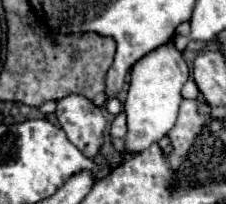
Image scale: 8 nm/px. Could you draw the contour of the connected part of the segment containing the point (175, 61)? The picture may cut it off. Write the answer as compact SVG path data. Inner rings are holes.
M170 41L150 51L146 57L142 57L132 67L130 75L132 75L130 89L124 103L124 111L128 117L128 133L124 137L124 143L130 153L136 153L156 143L162 135L166 135L174 127L178 117L178 107L182 103L180 89L188 81L190 71L182 53L174 47L174 41Z

